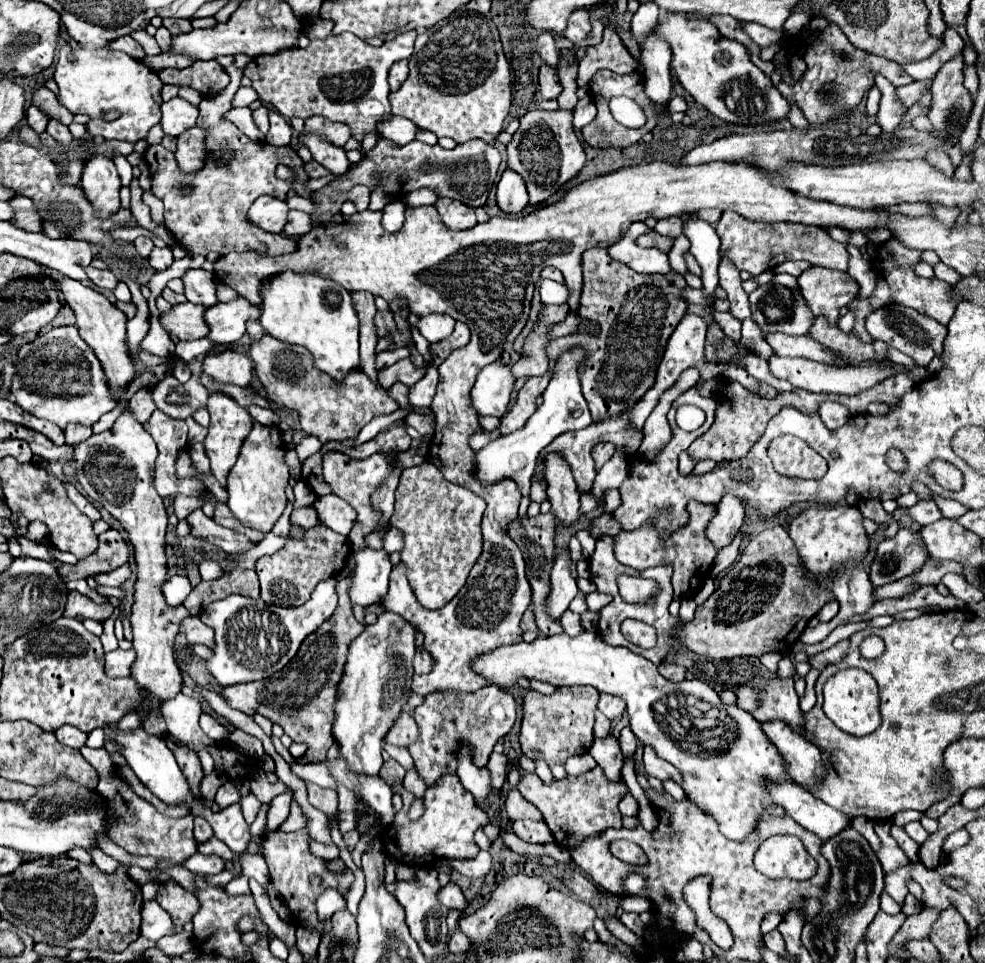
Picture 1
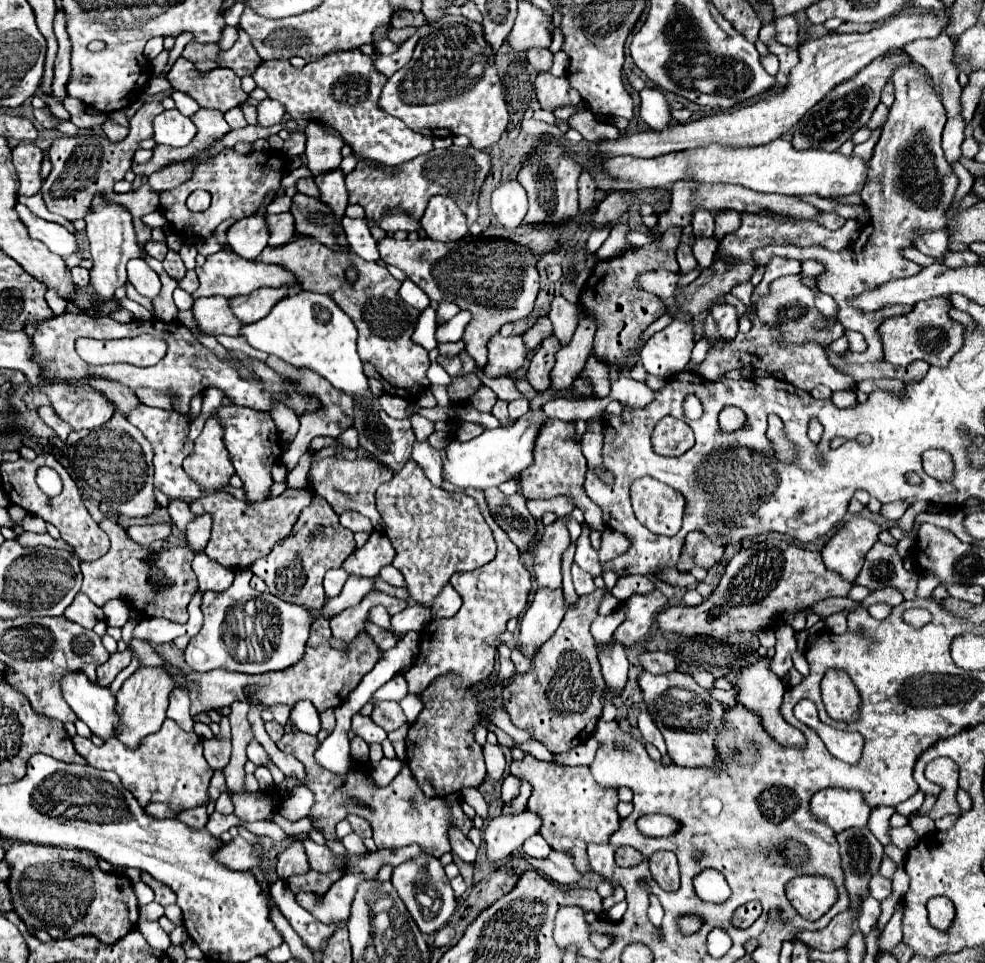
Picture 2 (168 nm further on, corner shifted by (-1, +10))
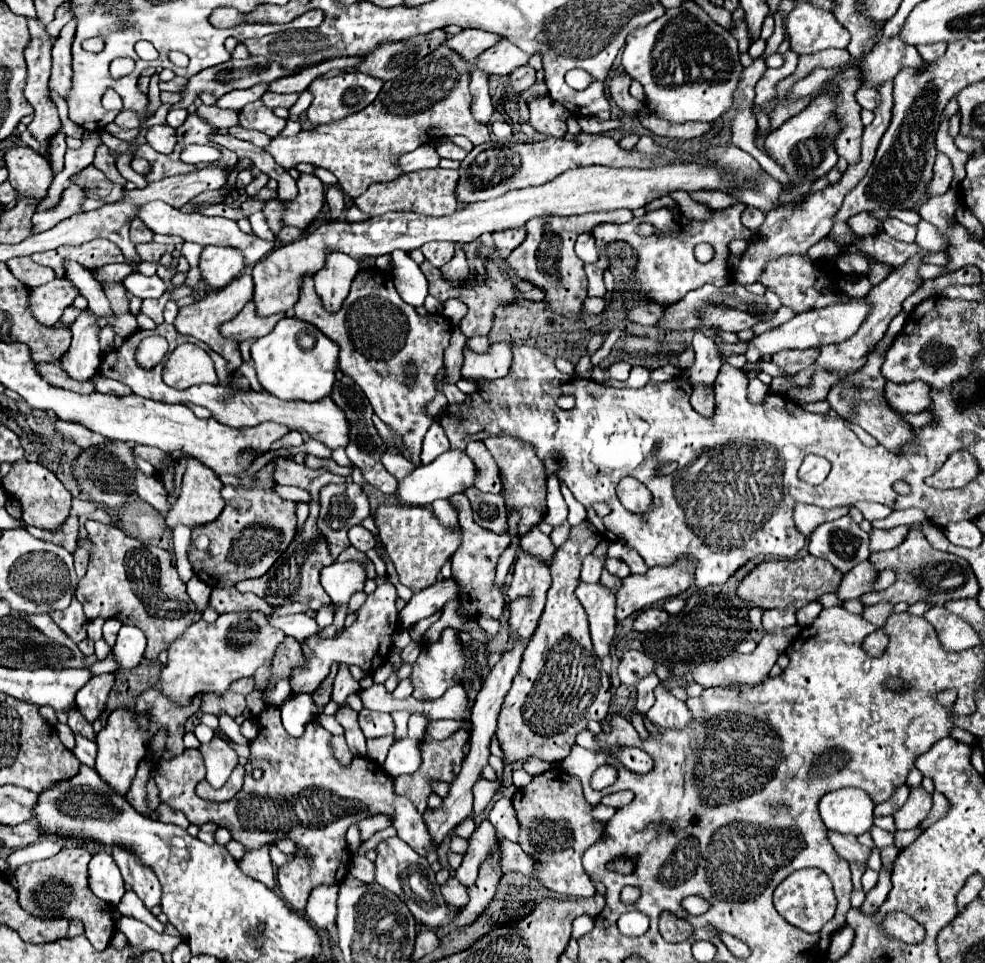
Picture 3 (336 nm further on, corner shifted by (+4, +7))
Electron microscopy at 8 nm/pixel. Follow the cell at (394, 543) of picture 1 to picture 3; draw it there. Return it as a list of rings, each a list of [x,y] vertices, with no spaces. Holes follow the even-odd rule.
[[[332,563],[328,567],[322,569],[320,573],[320,583],[324,587],[324,591],[332,597],[332,603],[338,605],[338,613],[334,615],[334,623],[322,633],[322,637],[336,637],[342,627],[344,627],[344,619],[346,619],[346,607],[348,607],[348,599],[354,591],[362,591],[366,581],[366,573],[364,573],[364,565],[360,563]]]

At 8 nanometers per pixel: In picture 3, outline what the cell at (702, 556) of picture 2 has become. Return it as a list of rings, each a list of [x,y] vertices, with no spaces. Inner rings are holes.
[[[688,559],[678,561],[668,569],[648,569],[644,575],[628,575],[616,593],[616,621],[654,605],[656,601],[670,599],[684,593],[692,581],[694,563]]]

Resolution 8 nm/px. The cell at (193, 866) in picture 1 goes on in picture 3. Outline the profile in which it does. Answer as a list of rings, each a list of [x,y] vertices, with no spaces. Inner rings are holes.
[[[270,845],[262,847],[262,849],[256,849],[256,851],[246,851],[244,859],[238,861],[238,865],[246,875],[250,875],[256,881],[264,883],[266,887],[274,889],[276,887],[276,875],[274,875],[274,867],[270,863],[268,849],[270,849]]]

